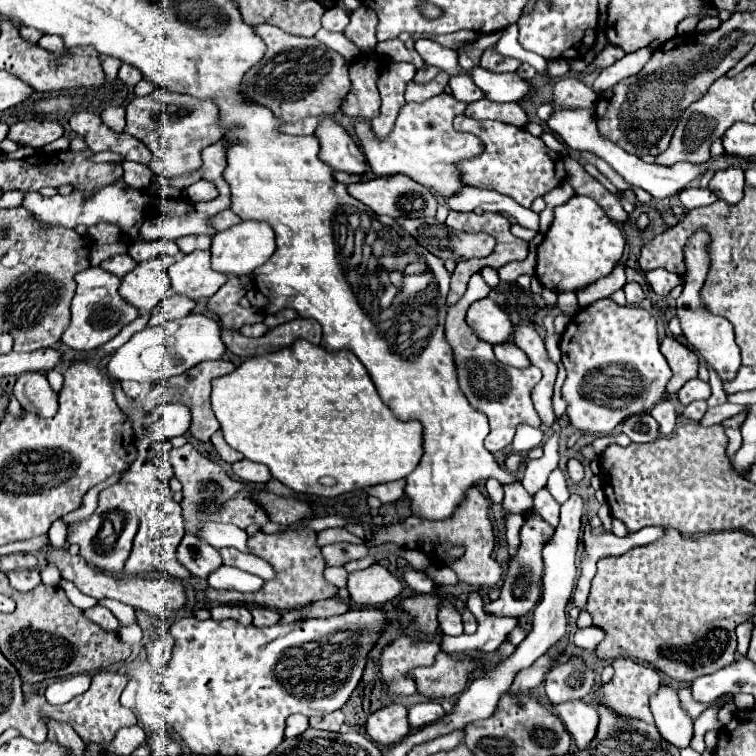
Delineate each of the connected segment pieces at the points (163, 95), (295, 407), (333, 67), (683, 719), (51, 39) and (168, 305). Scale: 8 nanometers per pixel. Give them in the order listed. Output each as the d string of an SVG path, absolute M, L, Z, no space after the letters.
M156 88L144 98L134 98L126 106L126 134L146 144L152 152L150 168L158 176L182 176L200 168L200 148L218 142L224 134L216 128L216 104L212 100L192 100L192 96Z
M296 340L292 346L276 350L272 354L248 358L234 372L212 380L212 410L220 422L220 430L224 432L226 442L234 450L244 454L244 458L248 458L252 462L266 464L276 480L290 486L294 492L302 492L302 494L318 494L318 496L334 498L334 496L346 494L346 492L358 492L366 486L400 480L400 478L406 478L418 466L418 462L422 458L422 426L420 426L420 422L400 422L400 420L396 420L396 416L392 416L388 406L380 400L368 370L362 366L362 362L350 350L340 350L340 352L332 354L332 352L326 352L322 346L310 344L308 340Z
M270 24L256 26L256 32L266 40L268 50L266 50L264 58L254 68L250 68L248 76L244 76L244 92L248 92L248 98L276 110L278 112L276 116L280 116L284 122L300 122L308 116L334 114L338 110L342 98L350 90L348 62L338 52L326 48L316 38L298 38L298 36L286 34L280 28L270 26Z
M662 686L650 700L650 710L656 720L656 728L666 742L676 748L686 748L692 738L692 720L680 708L680 700L674 688Z
M43 35L38 41L38 45L50 52L59 53L61 55L67 54L62 38L56 35Z
M178 294L168 296L168 298L164 298L164 300L154 308L148 326L160 326L160 324L164 324L164 322L168 322L168 320L182 318L182 316L190 314L194 306L196 306L196 302L194 302L194 300L188 300L186 296L178 296Z

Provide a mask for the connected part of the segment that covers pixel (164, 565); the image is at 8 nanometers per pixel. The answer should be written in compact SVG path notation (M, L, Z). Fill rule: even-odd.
M154 480L150 488L144 492L138 518L140 518L140 530L136 534L132 554L124 566L124 576L138 576L146 572L164 572L172 578L186 580L190 578L190 572L176 560L176 548L180 540L184 538L184 520L182 520L182 508L174 502L168 484Z

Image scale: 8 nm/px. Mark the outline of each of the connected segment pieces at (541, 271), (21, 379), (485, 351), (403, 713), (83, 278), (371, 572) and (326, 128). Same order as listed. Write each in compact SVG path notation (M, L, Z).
M572 196L566 204L554 208L554 222L550 224L542 244L538 246L536 254L536 276L544 288L550 288L554 292L578 292L592 282L608 276L612 268L618 264L624 252L624 236L620 228L606 216L606 212L588 196Z
M42 372L20 374L14 384L14 396L26 412L40 418L50 418L58 412L58 396L52 392L46 374Z
M476 272L470 278L468 290L460 298L460 302L456 302L454 306L448 308L444 334L446 334L448 344L454 350L454 366L456 366L456 372L458 372L460 390L468 398L470 406L474 410L478 410L478 412L484 412L488 416L488 420L490 420L490 434L484 440L484 446L490 452L500 452L506 446L510 446L518 424L528 424L532 428L540 428L542 426L542 420L536 414L534 404L532 404L532 398L530 398L530 392L540 382L540 376L542 374L540 374L540 370L536 366L512 368L512 366L506 366L506 364L498 362L496 356L494 356L494 352L492 352L492 346L488 342L480 340L472 332L472 328L468 328L468 324L464 320L468 306L472 302L480 300L480 298L486 298L488 292L490 292L490 286L484 282L482 274Z
M388 704L366 720L366 732L370 740L392 746L402 742L410 734L410 722L408 722L408 710L402 704Z
M88 268L86 272L76 274L76 296L72 300L72 320L70 326L66 328L66 332L62 334L62 342L74 350L94 350L100 348L102 344L106 344L108 340L112 340L122 326L126 326L128 322L132 322L140 312L126 304L120 294L118 294L118 286L120 286L120 278L112 276L110 272L104 272L102 268Z
M372 564L348 576L350 602L358 606L380 606L394 600L402 592L402 582L392 576L382 564Z
M322 118L314 134L320 140L320 158L332 170L360 176L366 172L362 150L334 118Z

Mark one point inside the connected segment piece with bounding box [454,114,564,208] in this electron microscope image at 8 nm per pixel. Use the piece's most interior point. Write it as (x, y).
(515, 163)

